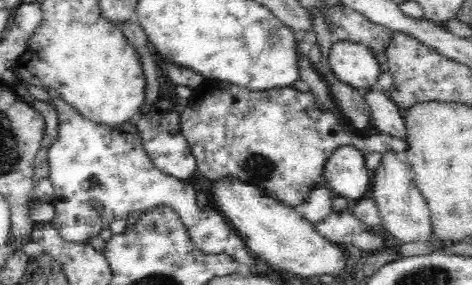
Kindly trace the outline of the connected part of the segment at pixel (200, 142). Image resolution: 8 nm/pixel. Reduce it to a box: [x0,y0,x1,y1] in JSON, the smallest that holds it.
[180,78,408,208]

